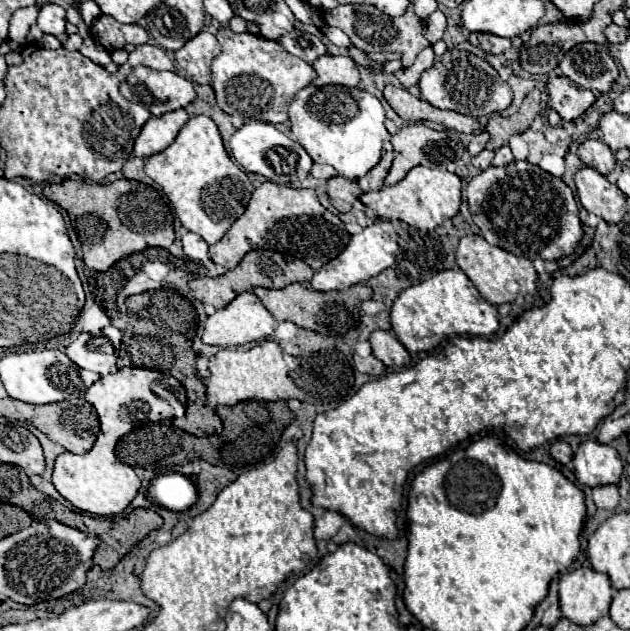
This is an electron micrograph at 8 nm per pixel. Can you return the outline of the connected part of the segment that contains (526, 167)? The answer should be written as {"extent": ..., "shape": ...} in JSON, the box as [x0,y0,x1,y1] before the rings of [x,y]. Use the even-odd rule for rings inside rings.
{"extent":[467,161,583,261],"shape":[[[513,161],[505,167],[489,167],[475,175],[467,183],[467,203],[473,223],[481,229],[481,237],[485,241],[531,261],[537,257],[543,261],[557,261],[565,255],[571,255],[583,237],[583,225],[579,221],[579,207],[573,191],[559,177],[553,177],[551,173],[527,161]]]}

